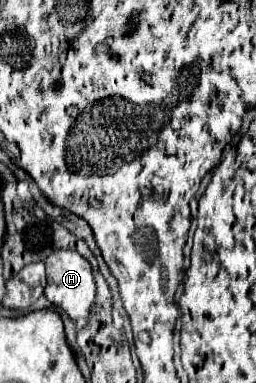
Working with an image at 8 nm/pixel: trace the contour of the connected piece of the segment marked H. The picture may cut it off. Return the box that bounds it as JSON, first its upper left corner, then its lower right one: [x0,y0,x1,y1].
[45,249,97,321]

